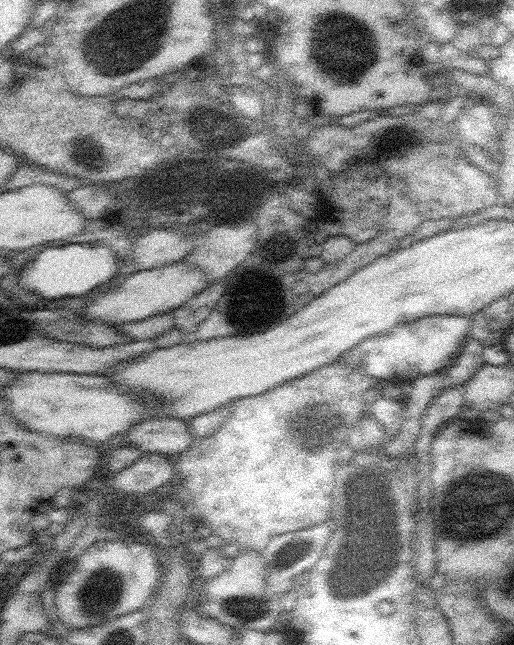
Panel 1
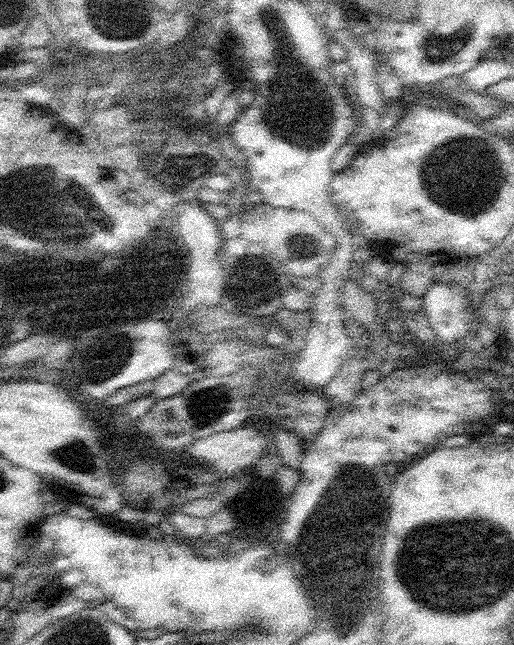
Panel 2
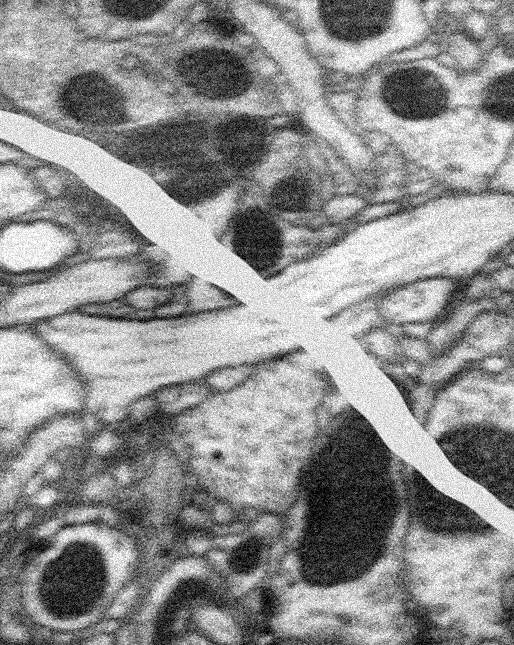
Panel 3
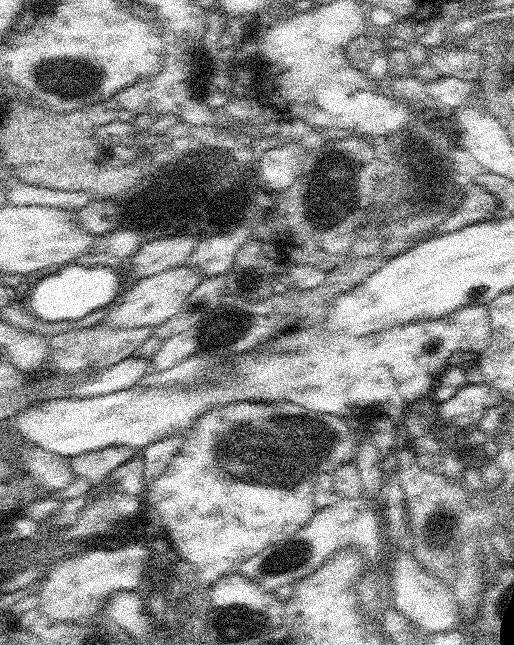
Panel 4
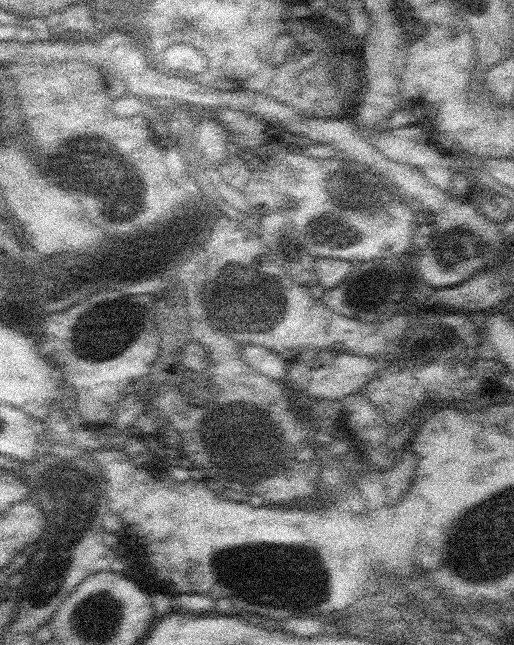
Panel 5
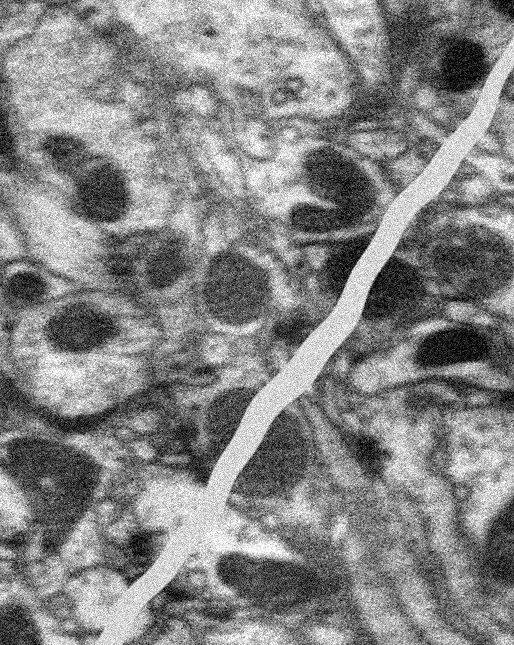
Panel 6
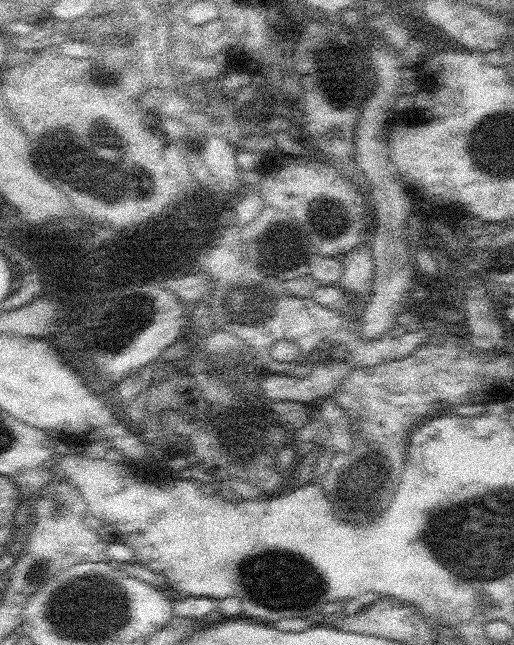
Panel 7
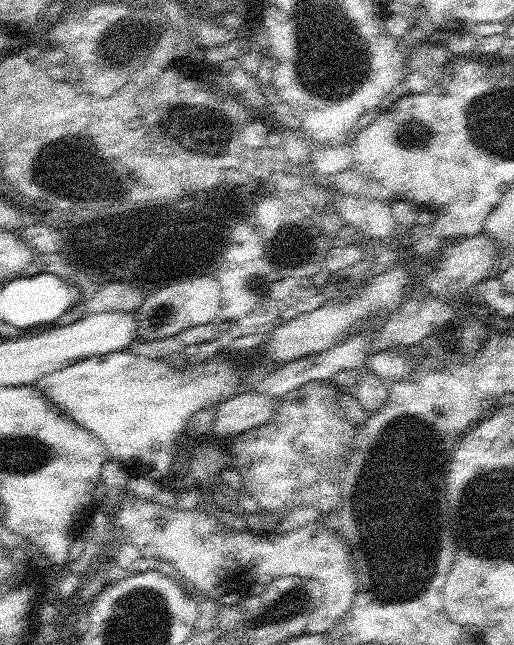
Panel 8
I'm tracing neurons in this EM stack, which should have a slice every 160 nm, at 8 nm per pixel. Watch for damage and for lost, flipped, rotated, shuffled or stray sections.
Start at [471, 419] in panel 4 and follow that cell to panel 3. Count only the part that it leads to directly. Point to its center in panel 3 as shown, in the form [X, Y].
[345, 536]

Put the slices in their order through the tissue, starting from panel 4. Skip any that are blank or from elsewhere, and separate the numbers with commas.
4, 1, 3, 8, 2, 7, 5, 6

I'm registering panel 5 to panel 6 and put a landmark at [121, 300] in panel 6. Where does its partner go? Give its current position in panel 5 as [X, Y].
[132, 308]

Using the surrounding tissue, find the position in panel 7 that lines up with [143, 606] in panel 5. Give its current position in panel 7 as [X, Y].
[149, 606]

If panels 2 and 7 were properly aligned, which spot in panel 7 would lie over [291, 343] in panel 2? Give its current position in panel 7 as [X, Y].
[318, 303]

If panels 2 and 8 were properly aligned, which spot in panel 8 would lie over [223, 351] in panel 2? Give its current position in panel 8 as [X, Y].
[265, 311]

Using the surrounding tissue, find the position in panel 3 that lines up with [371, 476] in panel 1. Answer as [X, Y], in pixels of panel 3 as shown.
[351, 460]

